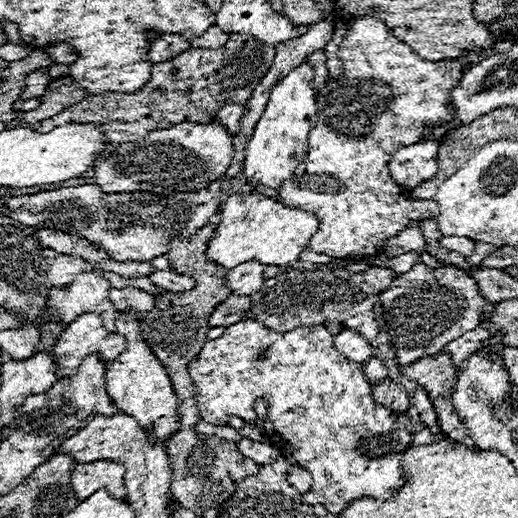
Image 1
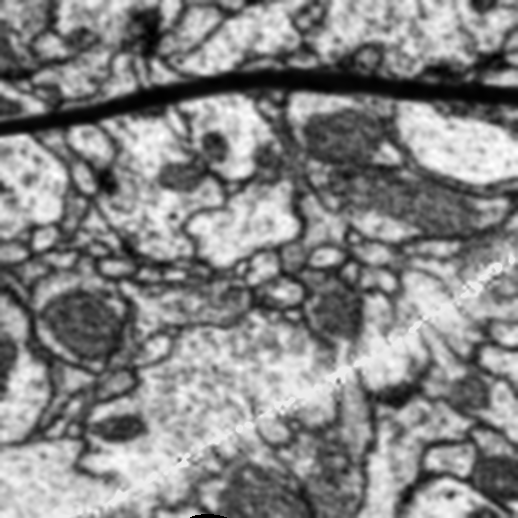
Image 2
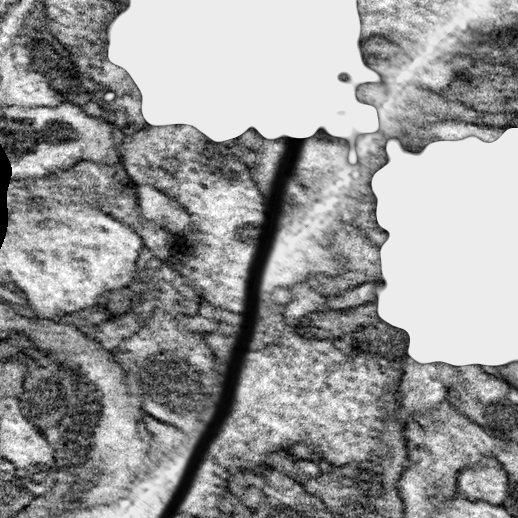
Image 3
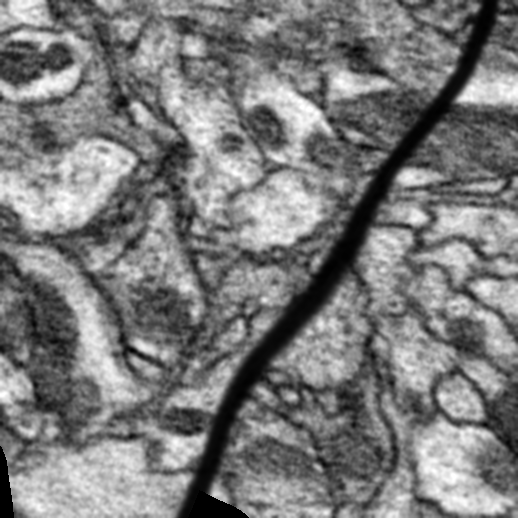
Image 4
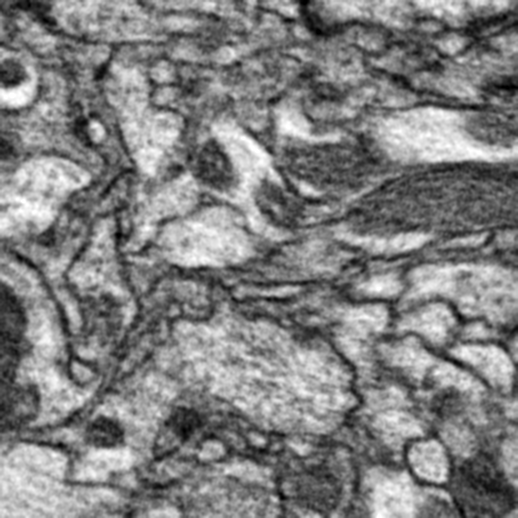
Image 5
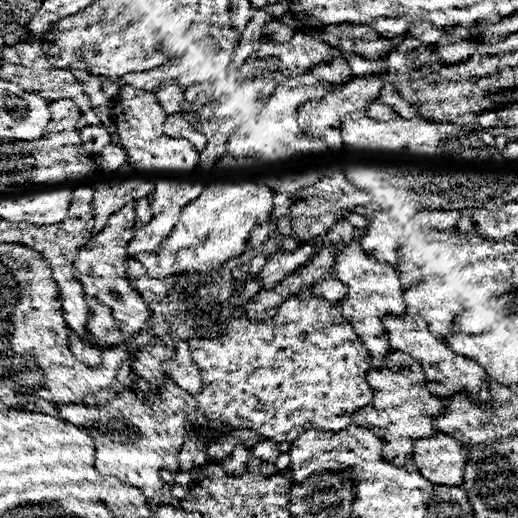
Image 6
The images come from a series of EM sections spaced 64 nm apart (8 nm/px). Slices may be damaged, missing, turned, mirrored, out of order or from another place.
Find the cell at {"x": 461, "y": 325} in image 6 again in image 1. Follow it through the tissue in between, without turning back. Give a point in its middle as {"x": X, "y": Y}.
{"x": 21, "y": 345}

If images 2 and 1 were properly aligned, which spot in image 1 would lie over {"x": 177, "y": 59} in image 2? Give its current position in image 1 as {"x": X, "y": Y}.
{"x": 305, "y": 24}

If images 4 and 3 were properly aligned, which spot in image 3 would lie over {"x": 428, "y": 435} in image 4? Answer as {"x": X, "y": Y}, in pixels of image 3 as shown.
{"x": 443, "y": 511}

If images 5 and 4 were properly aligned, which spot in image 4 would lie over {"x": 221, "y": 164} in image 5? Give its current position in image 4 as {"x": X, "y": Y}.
{"x": 276, "y": 129}

